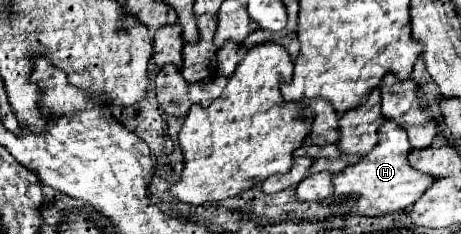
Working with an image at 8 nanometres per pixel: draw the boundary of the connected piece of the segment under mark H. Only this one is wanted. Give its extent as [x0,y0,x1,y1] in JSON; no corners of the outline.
[328,121,434,217]

